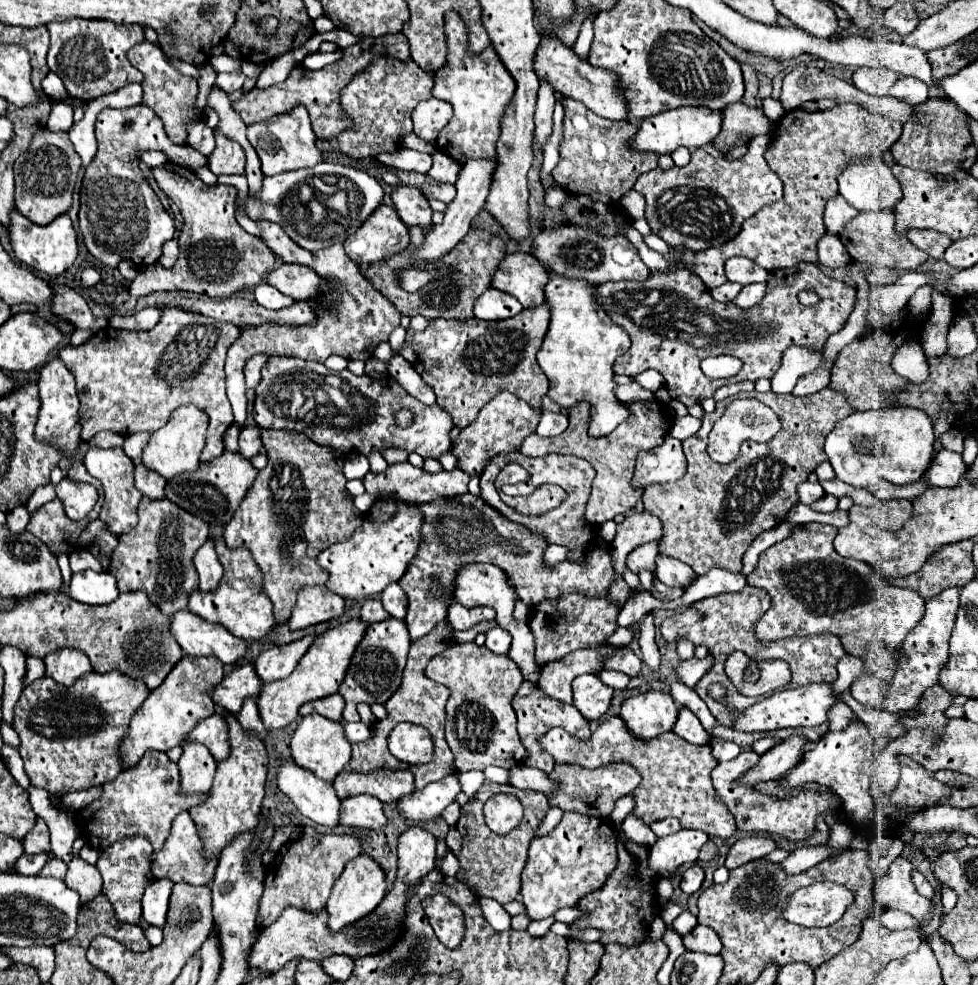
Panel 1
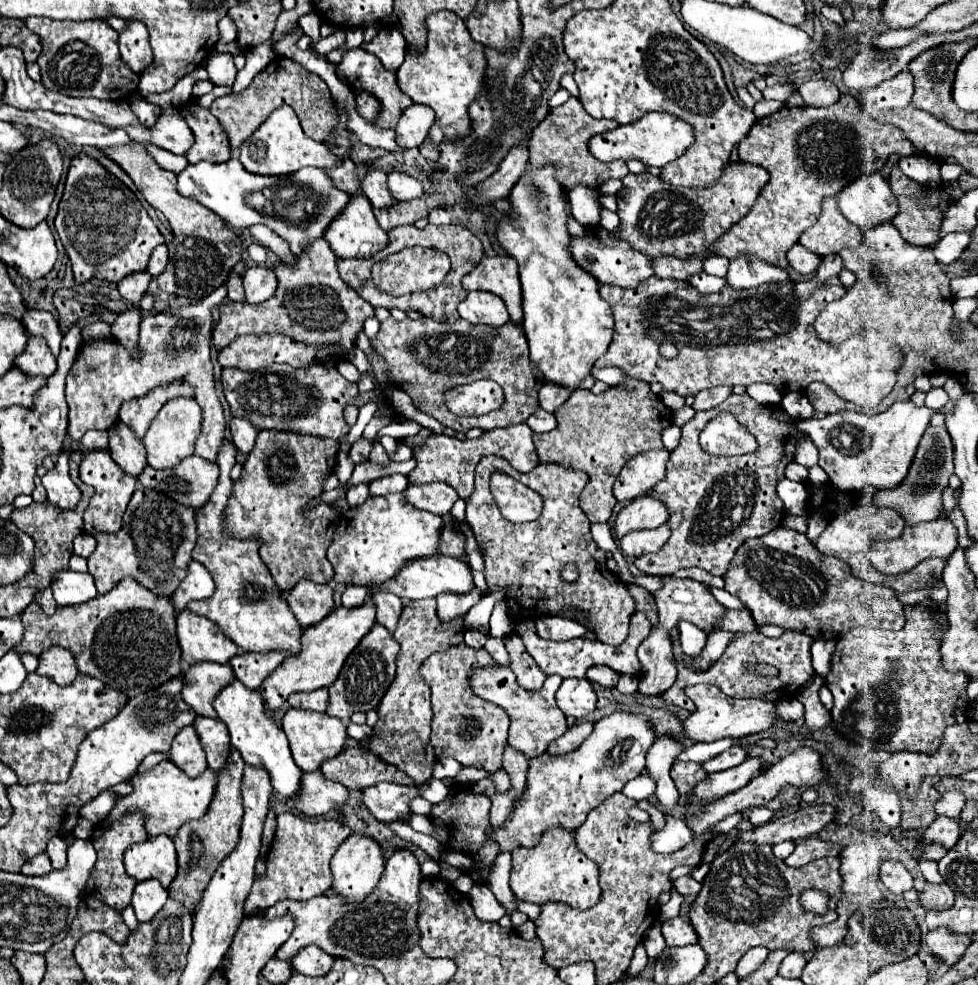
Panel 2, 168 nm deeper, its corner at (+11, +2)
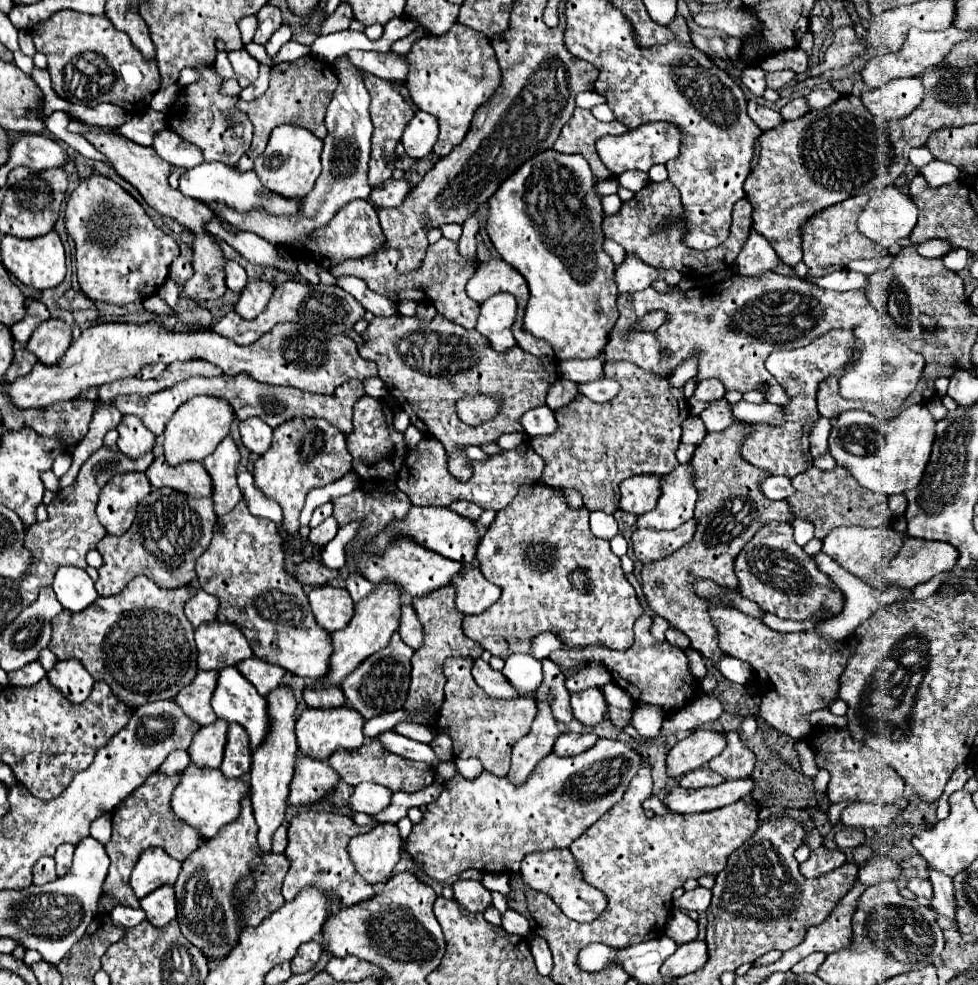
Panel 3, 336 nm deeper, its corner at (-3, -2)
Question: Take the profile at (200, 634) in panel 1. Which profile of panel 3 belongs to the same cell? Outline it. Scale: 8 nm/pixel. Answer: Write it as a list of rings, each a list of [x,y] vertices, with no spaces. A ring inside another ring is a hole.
[[[203,623],[195,629],[197,643],[197,667],[199,669],[223,669],[237,665],[239,661],[253,657],[249,641],[233,623]]]

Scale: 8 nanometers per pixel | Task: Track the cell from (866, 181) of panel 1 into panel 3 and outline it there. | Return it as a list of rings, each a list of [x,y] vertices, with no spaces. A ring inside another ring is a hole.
[[[887,185],[883,189],[877,189],[857,219],[859,231],[865,237],[877,241],[885,249],[893,247],[899,239],[909,237],[915,223],[917,223],[917,205],[907,195],[903,195],[895,185]]]

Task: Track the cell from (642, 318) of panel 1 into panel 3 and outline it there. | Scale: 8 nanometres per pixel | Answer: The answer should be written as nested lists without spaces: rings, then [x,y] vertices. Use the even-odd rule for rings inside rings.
[[[777,273],[763,277],[733,275],[727,281],[695,289],[671,287],[667,293],[649,287],[637,293],[621,293],[617,307],[619,321],[603,349],[603,361],[631,361],[647,373],[669,377],[691,355],[697,355],[697,383],[715,377],[725,385],[725,391],[741,393],[769,385],[769,401],[779,405],[787,405],[791,397],[765,369],[767,357],[775,349],[805,347],[831,329],[849,329],[861,341],[855,367],[849,367],[839,379],[843,399],[877,403],[885,411],[899,409],[915,389],[925,367],[925,359],[917,351],[893,337],[863,291],[827,291],[801,277],[783,277]],[[651,311],[667,311],[667,323],[659,331],[631,331],[627,335],[627,327],[639,323],[637,319],[643,319]],[[661,345],[673,353],[667,361],[659,355]]]

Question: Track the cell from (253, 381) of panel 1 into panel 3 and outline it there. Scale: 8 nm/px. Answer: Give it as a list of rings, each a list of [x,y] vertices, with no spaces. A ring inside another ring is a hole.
[[[97,323],[89,329],[85,329],[81,333],[81,337],[69,347],[69,351],[65,353],[65,357],[53,365],[41,365],[37,363],[29,375],[15,379],[13,383],[5,383],[5,393],[9,395],[11,403],[19,409],[43,409],[49,407],[57,401],[69,401],[75,399],[81,391],[89,389],[89,387],[99,387],[123,377],[131,377],[137,375],[139,369],[143,365],[149,363],[173,363],[173,361],[187,361],[187,359],[207,359],[209,363],[221,367],[221,371],[225,375],[237,375],[241,371],[247,371],[253,379],[261,381],[261,383],[271,383],[271,385],[291,385],[291,387],[299,387],[303,391],[309,393],[331,393],[335,391],[335,387],[339,387],[341,383],[345,383],[347,379],[367,379],[377,375],[377,365],[373,361],[365,361],[359,351],[357,345],[351,337],[345,335],[331,335],[331,333],[321,333],[321,331],[305,331],[299,325],[293,323],[285,323],[285,325],[277,325],[275,329],[271,329],[269,333],[265,333],[261,339],[257,339],[251,345],[237,345],[231,339],[215,333],[215,331],[203,331],[203,333],[169,333],[165,329],[161,329],[159,323],[145,323],[145,325],[133,325],[133,323]]]

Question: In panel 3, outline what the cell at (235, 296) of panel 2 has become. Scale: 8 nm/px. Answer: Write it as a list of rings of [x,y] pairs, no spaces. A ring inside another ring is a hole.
[[[227,261],[225,263],[225,273],[227,273],[225,275],[227,277],[227,287],[231,291],[235,291],[235,293],[245,291],[245,287],[247,287],[247,273],[245,273],[245,269],[239,263]]]

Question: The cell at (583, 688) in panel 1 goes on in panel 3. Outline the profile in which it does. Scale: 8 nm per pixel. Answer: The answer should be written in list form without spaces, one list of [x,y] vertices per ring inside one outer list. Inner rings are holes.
[[[589,687],[585,691],[571,695],[571,707],[577,721],[581,721],[587,727],[593,727],[599,723],[607,713],[607,701],[603,699],[603,693],[597,687]]]

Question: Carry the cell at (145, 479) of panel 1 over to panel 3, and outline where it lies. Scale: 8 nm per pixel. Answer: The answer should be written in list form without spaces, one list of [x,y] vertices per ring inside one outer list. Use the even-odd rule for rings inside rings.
[[[125,415],[123,421],[119,423],[117,431],[119,431],[117,447],[129,459],[139,459],[145,453],[155,451],[155,447],[157,447],[157,437],[141,423],[139,417]]]

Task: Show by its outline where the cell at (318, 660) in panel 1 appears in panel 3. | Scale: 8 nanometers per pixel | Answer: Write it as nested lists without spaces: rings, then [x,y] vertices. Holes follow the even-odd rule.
[[[381,583],[379,587],[375,587],[375,591],[371,595],[367,595],[361,603],[355,605],[355,615],[353,615],[351,623],[345,629],[331,633],[333,653],[329,657],[327,675],[321,677],[319,681],[311,681],[307,685],[307,689],[333,687],[333,685],[339,687],[347,679],[347,675],[351,671],[355,671],[369,655],[387,647],[387,643],[391,641],[391,635],[399,627],[399,617],[401,617],[401,597],[399,595],[401,593],[397,587],[391,587],[391,583]]]

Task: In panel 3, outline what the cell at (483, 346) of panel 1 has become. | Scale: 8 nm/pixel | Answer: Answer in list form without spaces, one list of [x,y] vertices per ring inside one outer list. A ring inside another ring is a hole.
[[[395,313],[393,317],[377,317],[369,323],[369,329],[363,333],[365,345],[359,349],[363,359],[375,361],[379,369],[379,377],[385,383],[387,391],[397,399],[401,409],[409,415],[411,425],[415,425],[419,431],[425,431],[429,435],[435,435],[449,455],[449,467],[451,475],[457,479],[469,479],[471,477],[471,461],[459,453],[461,445],[477,445],[493,443],[503,433],[525,433],[523,425],[519,425],[519,417],[535,407],[545,405],[547,389],[553,381],[557,381],[557,361],[555,357],[535,357],[527,351],[523,351],[519,345],[515,345],[511,351],[497,353],[483,335],[479,335],[477,329],[463,329],[457,323],[451,323],[443,315],[437,315],[431,323],[419,323],[419,319],[403,317]],[[467,393],[485,393],[485,395],[499,395],[503,399],[503,409],[499,415],[479,427],[465,425],[457,413],[455,413],[455,401]]]

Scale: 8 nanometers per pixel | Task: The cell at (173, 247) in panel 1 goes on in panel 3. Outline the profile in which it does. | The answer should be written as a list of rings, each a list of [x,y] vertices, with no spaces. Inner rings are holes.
[[[179,255],[179,257],[171,263],[169,279],[171,279],[171,281],[175,281],[177,285],[183,285],[191,275],[193,275],[193,267],[191,267],[189,259],[185,259],[183,255]]]

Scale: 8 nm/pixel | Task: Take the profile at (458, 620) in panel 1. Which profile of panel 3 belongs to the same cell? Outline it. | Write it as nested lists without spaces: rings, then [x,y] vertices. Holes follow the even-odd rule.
[[[467,565],[465,571],[461,575],[457,575],[453,585],[455,585],[455,591],[457,591],[455,607],[463,615],[483,613],[501,595],[499,587],[493,585],[491,581],[487,581],[483,577],[483,573],[473,565]]]

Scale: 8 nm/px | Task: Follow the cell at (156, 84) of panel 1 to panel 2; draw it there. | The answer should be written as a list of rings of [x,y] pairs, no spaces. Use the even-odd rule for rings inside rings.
[[[127,19],[127,29],[119,31],[121,59],[135,71],[141,73],[149,61],[153,61],[147,27],[137,19]]]

